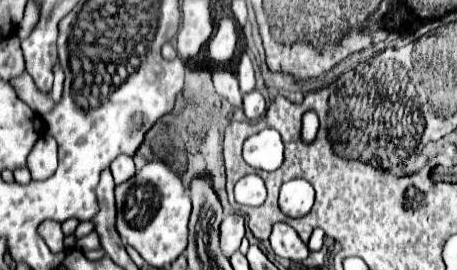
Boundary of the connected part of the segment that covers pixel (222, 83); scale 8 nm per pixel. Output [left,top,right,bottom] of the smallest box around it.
[212,69,242,107]

